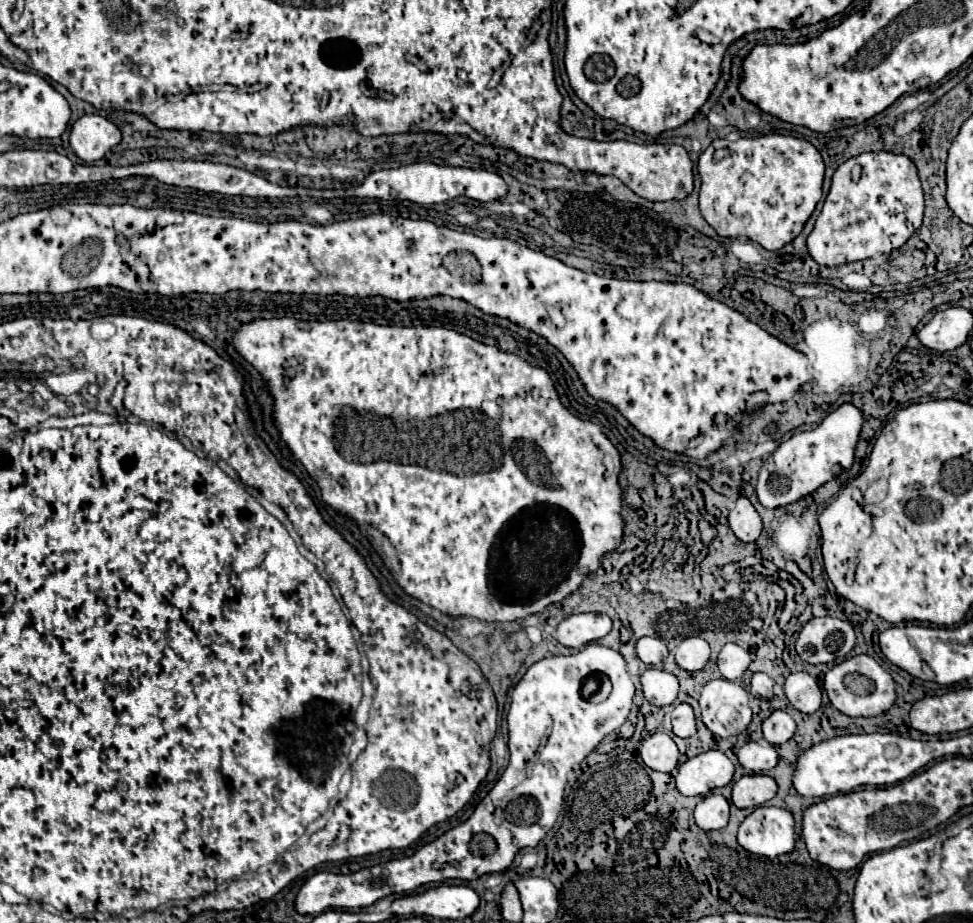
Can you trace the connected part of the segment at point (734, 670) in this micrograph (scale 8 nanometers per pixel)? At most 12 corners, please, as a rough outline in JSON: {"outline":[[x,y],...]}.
{"outline":[[725,644],[717,658],[727,680],[745,674],[749,652],[737,644]]}

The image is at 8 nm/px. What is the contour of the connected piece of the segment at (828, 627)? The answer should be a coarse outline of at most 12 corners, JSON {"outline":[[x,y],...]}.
{"outline":[[839,618],[809,620],[795,642],[809,664],[841,662],[855,630]]}

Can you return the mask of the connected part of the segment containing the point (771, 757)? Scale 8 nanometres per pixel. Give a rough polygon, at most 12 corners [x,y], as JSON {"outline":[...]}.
{"outline":[[747,742],[737,756],[749,772],[777,766],[777,750],[767,742]]}

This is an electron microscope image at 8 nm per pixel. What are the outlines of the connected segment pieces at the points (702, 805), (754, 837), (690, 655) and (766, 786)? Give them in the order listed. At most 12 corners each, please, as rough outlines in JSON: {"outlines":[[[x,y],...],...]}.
{"outlines":[[[711,794],[695,806],[701,830],[721,830],[729,822],[729,802]],[[761,808],[739,826],[739,844],[775,858],[795,850],[795,826],[763,826]],[[685,638],[675,648],[677,664],[687,672],[709,660],[709,644]],[[765,774],[741,776],[733,784],[733,804],[755,808],[777,794]]]}

